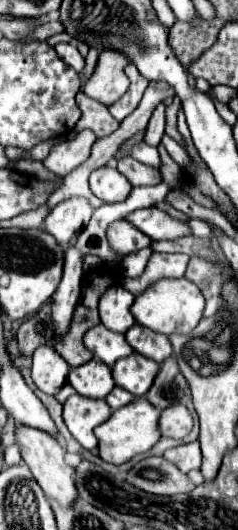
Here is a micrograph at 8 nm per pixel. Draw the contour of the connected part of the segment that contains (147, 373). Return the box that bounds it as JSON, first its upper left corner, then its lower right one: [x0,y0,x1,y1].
[113,352,159,396]

